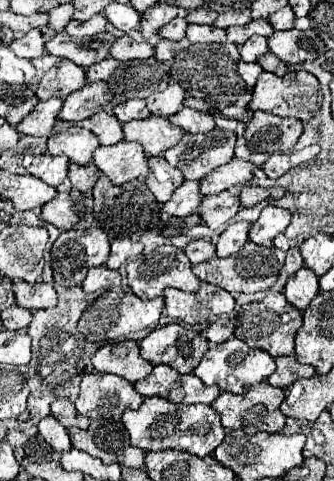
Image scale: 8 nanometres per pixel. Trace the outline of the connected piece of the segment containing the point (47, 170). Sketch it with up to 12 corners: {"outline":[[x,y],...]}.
{"outline":[[25,155],[23,167],[57,187],[67,179],[67,157]]}

